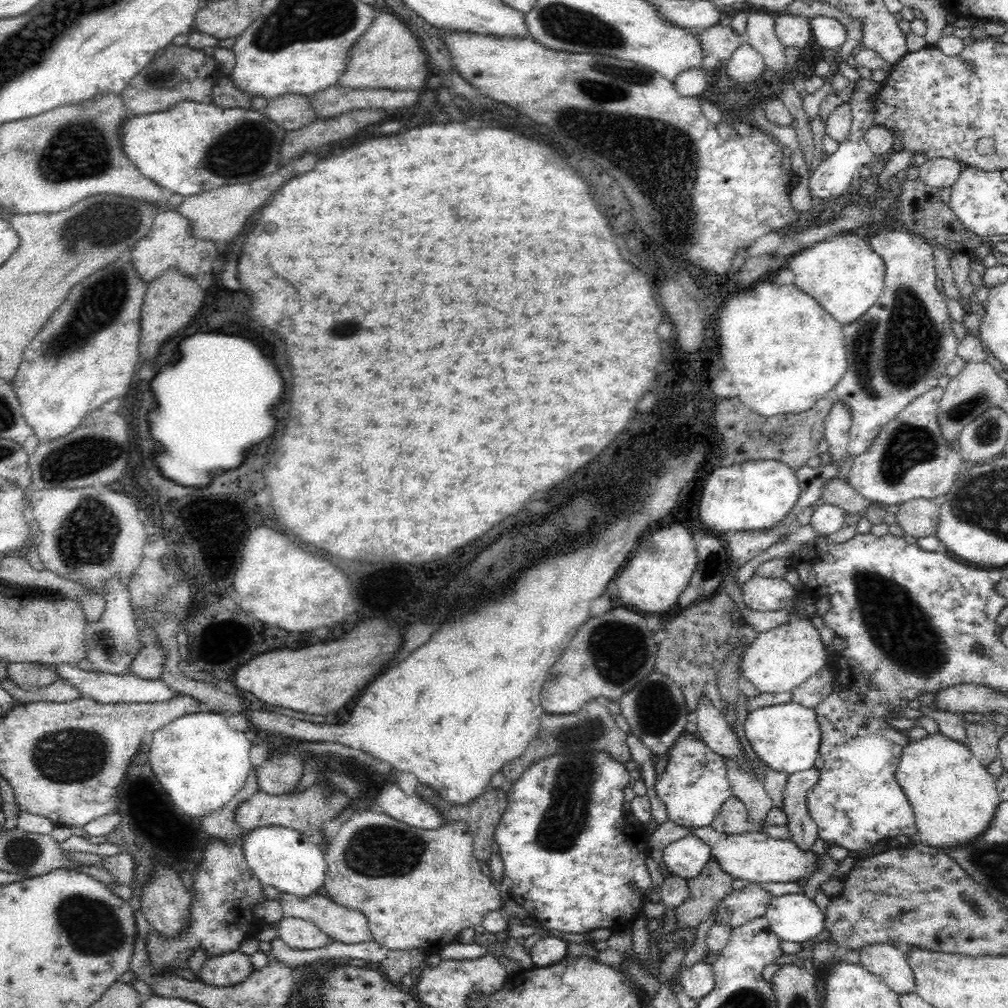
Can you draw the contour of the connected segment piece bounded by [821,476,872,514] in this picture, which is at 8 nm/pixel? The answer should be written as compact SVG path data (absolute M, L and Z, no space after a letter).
M836 477L827 478L822 483L821 499L825 503L835 504L844 509L844 512L856 514L866 510L870 501L866 500L852 485L847 481Z

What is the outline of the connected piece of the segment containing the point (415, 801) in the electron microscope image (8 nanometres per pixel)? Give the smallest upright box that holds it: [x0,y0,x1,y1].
[375,784,445,830]

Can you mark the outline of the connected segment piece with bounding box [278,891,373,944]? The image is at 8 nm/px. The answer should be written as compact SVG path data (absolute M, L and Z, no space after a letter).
M280 891L278 902L281 904L284 917L296 917L313 922L322 932L332 940L342 944L362 944L373 940L367 918L355 910L346 910L344 907L330 901L324 895L312 893L303 897Z

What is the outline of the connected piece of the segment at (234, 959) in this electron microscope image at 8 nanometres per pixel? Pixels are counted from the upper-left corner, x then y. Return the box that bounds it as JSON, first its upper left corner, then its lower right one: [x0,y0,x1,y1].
[200,950,252,987]

